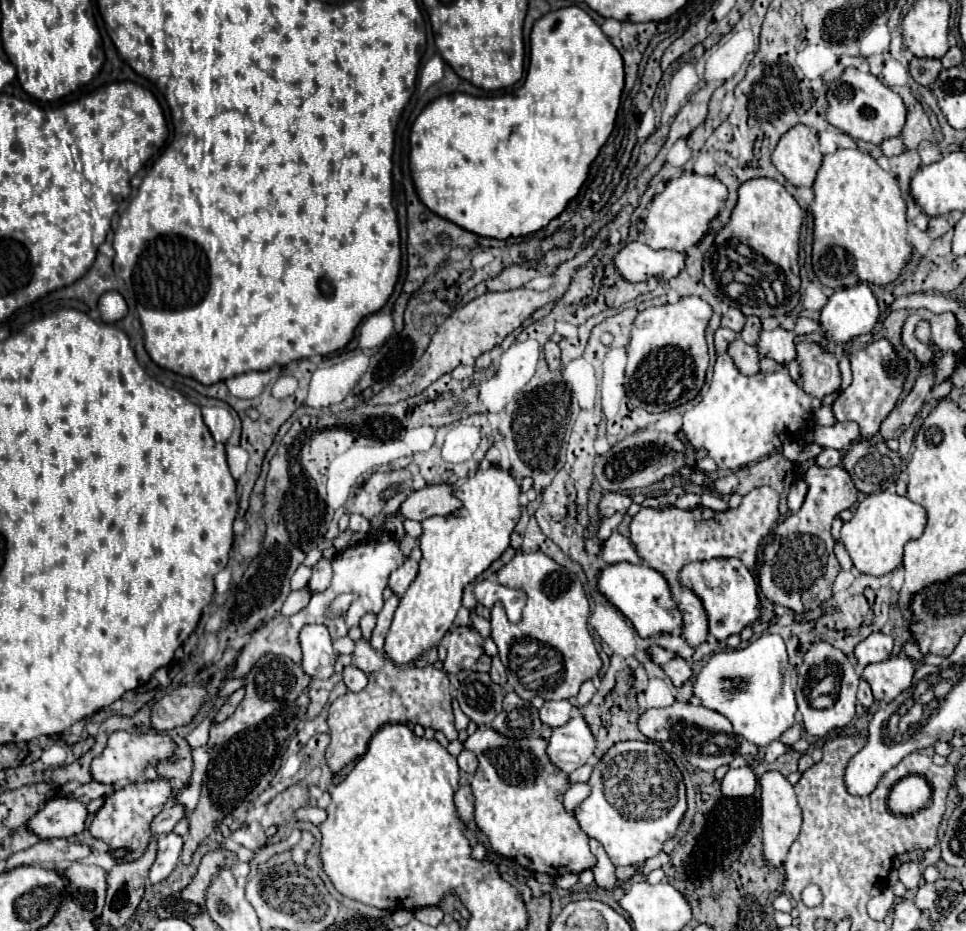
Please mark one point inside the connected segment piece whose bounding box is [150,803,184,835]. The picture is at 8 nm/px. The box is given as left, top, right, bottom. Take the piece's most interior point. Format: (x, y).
(164, 822)

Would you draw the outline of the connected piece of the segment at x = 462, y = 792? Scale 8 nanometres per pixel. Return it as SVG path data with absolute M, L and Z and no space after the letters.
M460 785L456 795L454 795L454 805L456 805L456 813L462 819L462 823L470 823L472 821L472 813L474 813L474 801L472 801L472 791L470 785Z

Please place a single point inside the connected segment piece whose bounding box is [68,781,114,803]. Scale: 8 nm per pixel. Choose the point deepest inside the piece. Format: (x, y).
(85, 794)

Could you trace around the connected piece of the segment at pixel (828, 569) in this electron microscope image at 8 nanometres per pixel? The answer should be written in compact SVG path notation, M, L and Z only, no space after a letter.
M838 465L830 469L810 467L804 479L808 483L806 499L800 511L788 515L774 529L768 545L764 547L764 563L758 571L760 589L766 599L774 605L788 607L794 613L818 609L832 597L832 587L840 565L834 555L830 525L842 509L850 509L854 505L858 495L850 475Z

